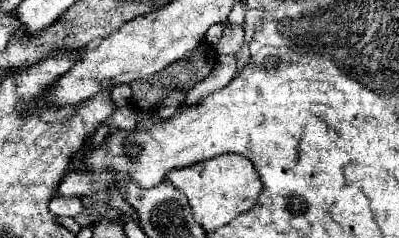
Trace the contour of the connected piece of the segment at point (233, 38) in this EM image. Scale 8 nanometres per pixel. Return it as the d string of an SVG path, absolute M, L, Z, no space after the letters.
M223 24L223 28L225 28L223 36L221 36L219 44L215 46L217 54L235 54L235 52L239 52L244 44L243 28L241 26L239 28L227 28L225 24Z

